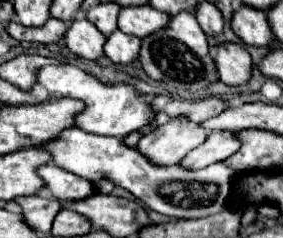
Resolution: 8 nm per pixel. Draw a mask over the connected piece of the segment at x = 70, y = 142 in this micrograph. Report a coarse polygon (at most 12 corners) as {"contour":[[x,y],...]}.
{"contour":[[63,130],[53,164],[177,220],[227,208],[239,170],[159,166],[121,138]]}

